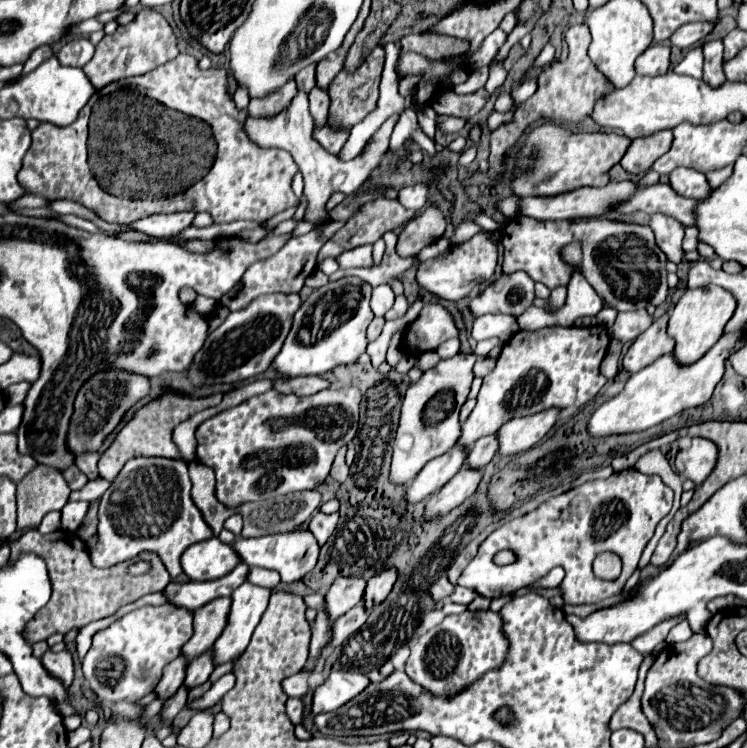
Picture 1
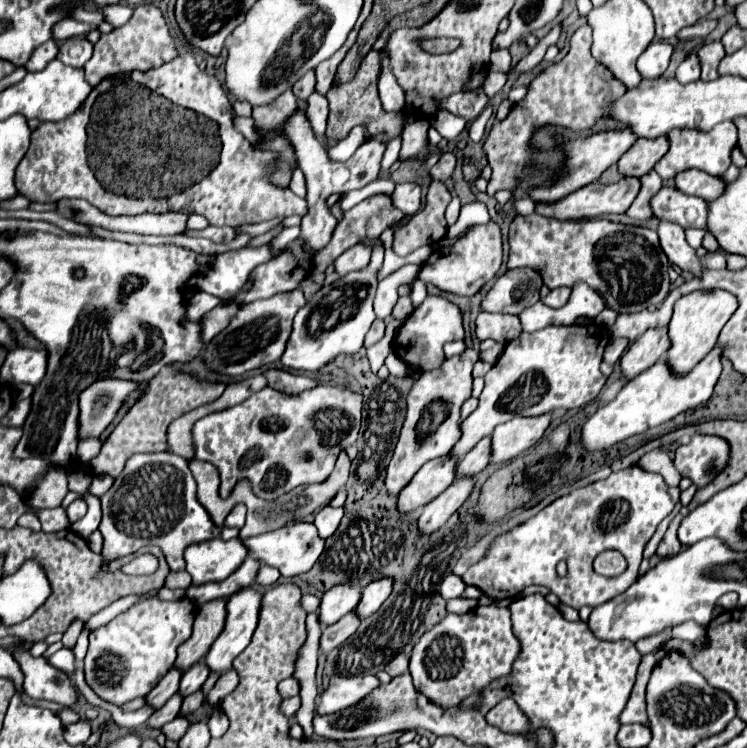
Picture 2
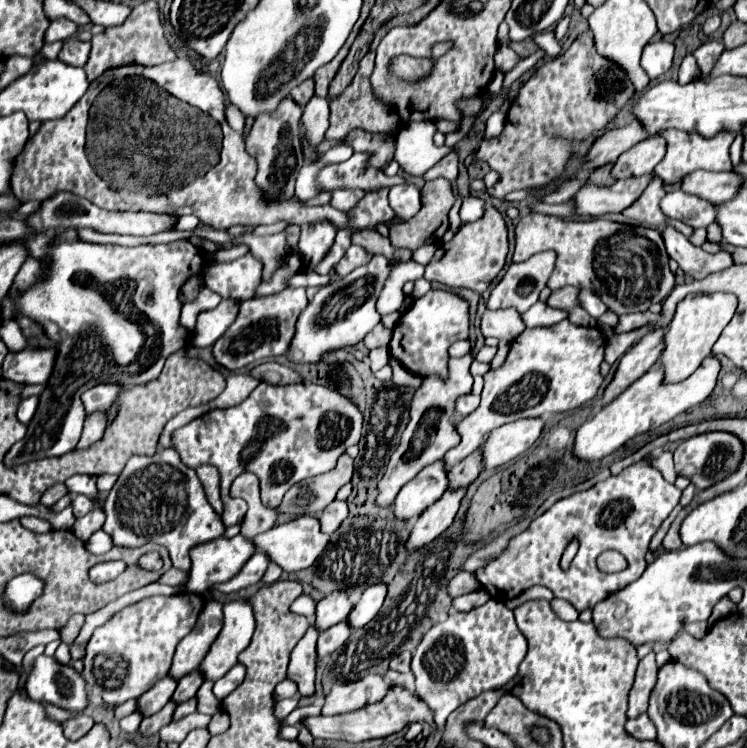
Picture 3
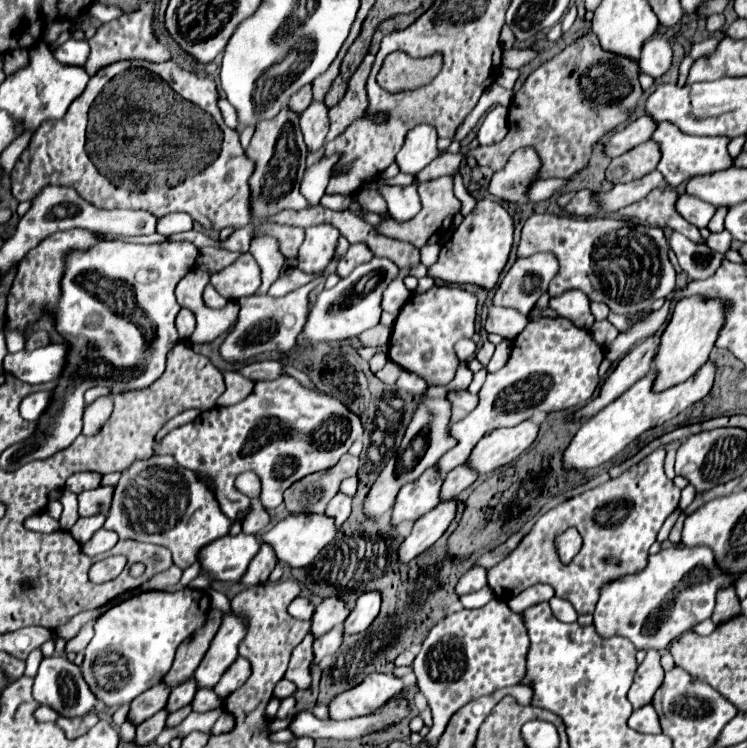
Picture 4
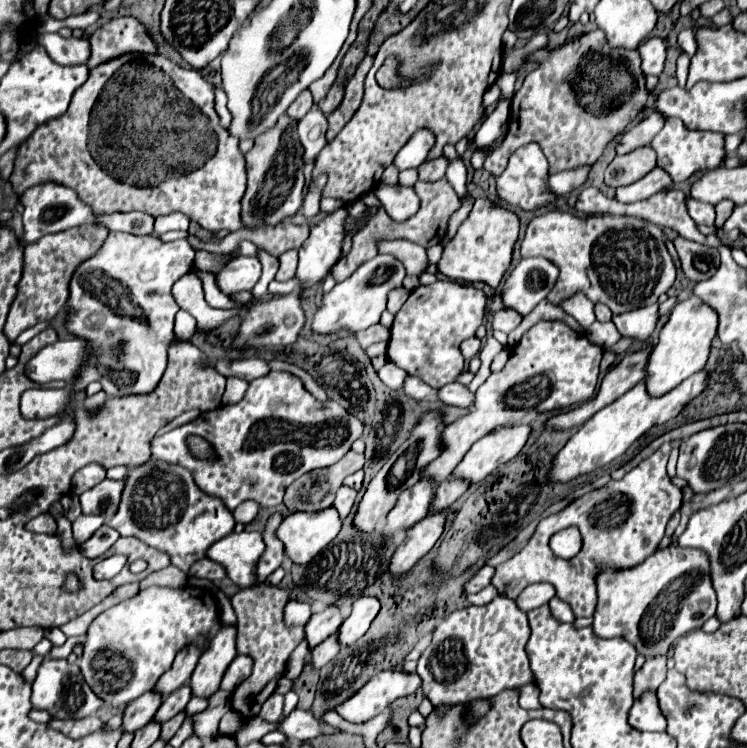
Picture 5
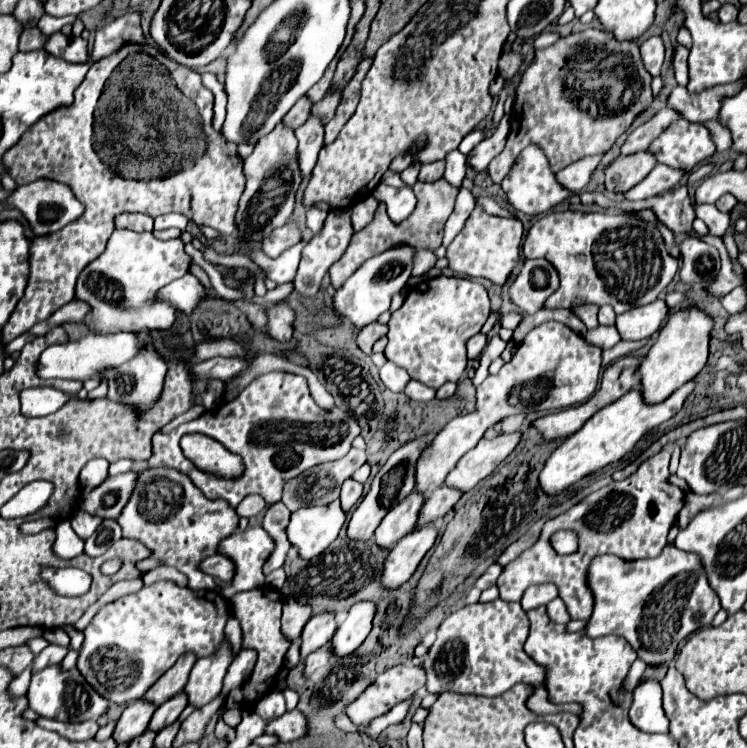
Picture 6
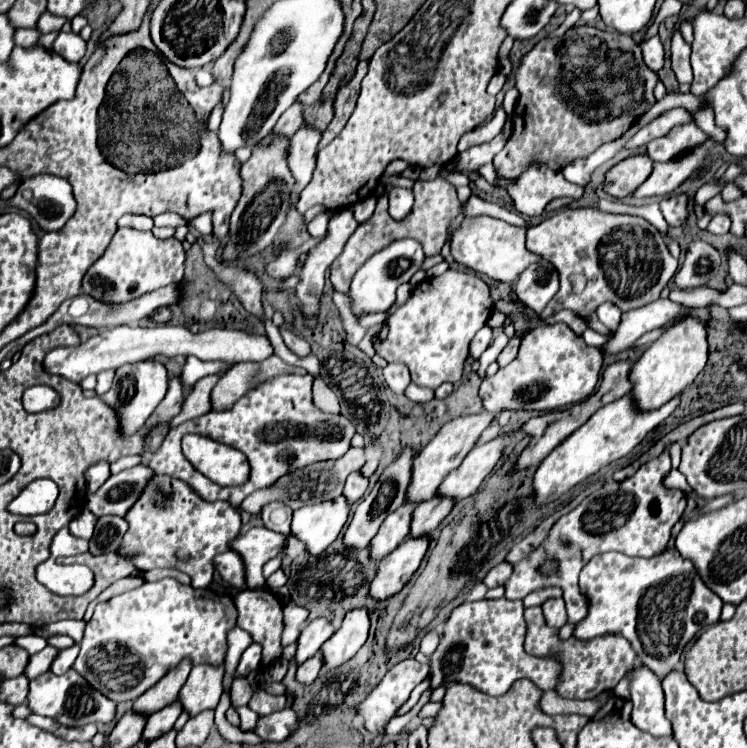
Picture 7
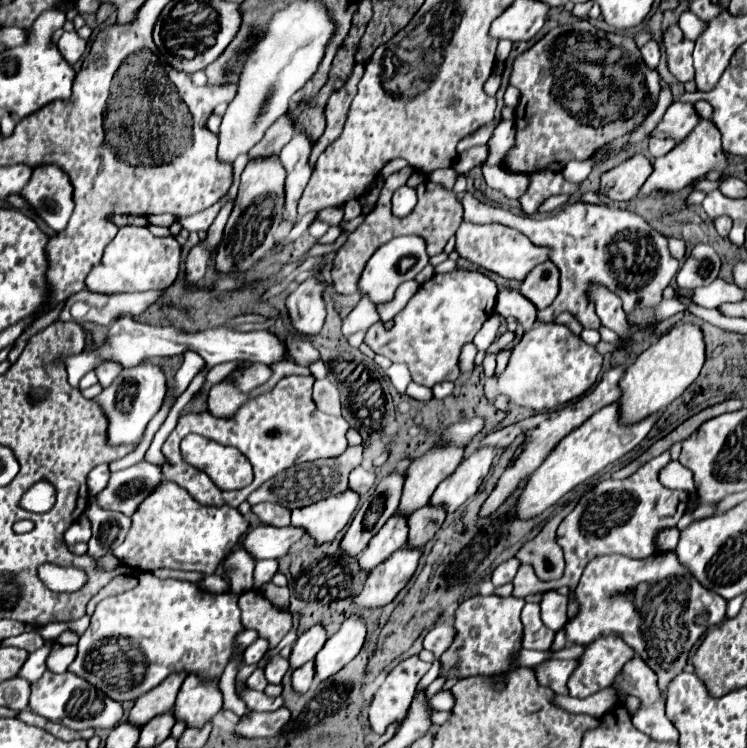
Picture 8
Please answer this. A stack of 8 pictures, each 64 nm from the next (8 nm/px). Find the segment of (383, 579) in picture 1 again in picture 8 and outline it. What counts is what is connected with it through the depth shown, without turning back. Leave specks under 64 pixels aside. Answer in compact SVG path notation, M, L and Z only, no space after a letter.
M350 616L316 654L316 680L324 682L332 678L336 672L340 672L360 652L364 638L366 638L364 622L358 616Z

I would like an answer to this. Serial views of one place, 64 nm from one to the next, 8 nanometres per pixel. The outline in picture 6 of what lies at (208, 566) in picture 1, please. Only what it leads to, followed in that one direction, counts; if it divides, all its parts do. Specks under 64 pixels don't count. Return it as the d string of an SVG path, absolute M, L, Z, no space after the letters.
M264 528L234 532L220 542L218 552L232 558L236 564L234 580L221 592L226 600L231 600L238 592L264 586L264 580L260 580L260 570L264 566L264 560L272 554L274 546L274 540L264 532Z

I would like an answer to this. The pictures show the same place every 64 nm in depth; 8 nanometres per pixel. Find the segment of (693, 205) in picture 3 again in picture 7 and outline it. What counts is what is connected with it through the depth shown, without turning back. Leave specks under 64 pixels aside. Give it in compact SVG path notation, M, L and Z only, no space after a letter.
M716 214L708 224L708 230L712 234L726 234L730 230L730 218L726 214Z

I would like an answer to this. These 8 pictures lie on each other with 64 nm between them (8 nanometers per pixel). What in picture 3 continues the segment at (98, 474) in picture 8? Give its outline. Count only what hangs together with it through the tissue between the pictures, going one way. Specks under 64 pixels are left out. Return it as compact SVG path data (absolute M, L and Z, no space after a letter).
M76 474L65 481L67 489L72 494L84 494L90 498L98 496L96 476Z

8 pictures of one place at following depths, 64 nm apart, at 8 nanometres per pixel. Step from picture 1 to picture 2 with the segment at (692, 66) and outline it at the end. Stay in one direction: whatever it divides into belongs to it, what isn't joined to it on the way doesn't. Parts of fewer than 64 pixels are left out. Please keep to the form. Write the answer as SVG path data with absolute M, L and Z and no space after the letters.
M692 52L688 54L688 58L678 66L676 70L676 80L680 80L682 84L688 84L692 80L698 80L700 78L700 62L698 62L698 56Z

